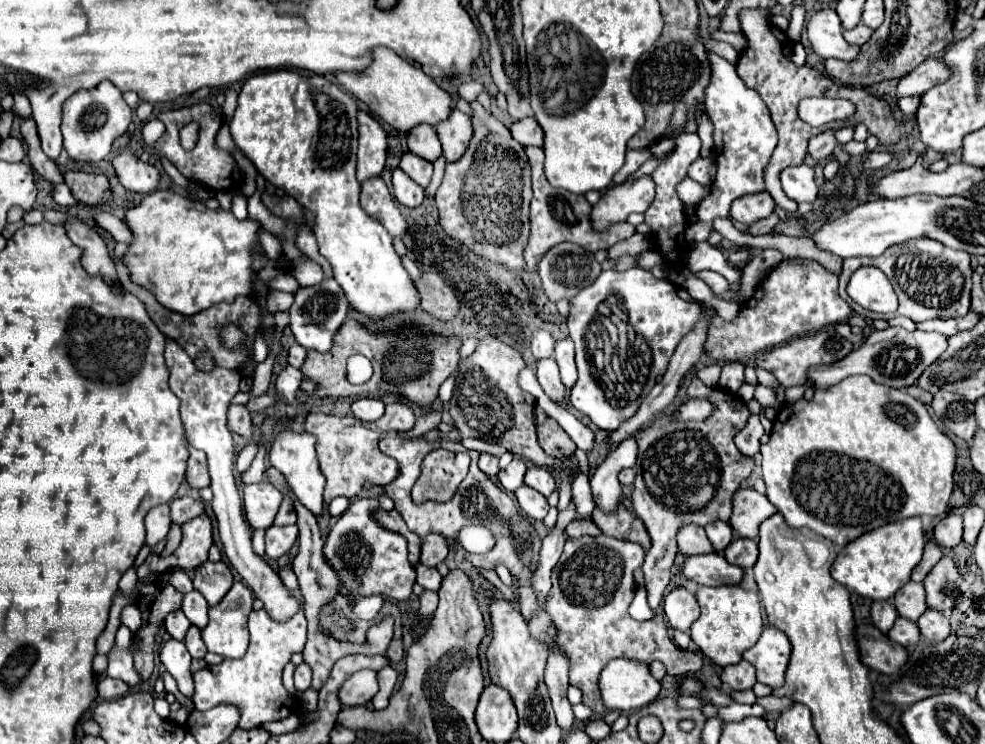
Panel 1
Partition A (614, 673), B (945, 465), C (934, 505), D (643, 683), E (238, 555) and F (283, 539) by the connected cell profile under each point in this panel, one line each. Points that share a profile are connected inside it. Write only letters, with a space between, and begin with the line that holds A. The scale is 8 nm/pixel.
A D
B C
E
F

